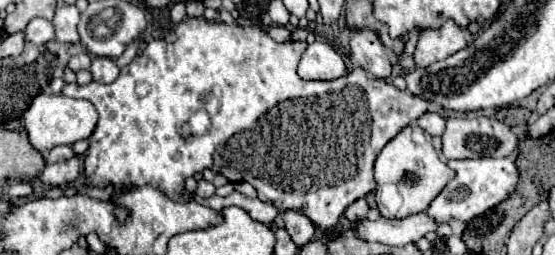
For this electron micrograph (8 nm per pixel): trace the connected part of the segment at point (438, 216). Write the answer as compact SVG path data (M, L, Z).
M511 157L461 159L461 161L447 161L447 165L455 171L455 177L445 185L445 189L431 201L431 205L425 211L437 223L451 223L453 219L471 221L473 217L483 215L487 209L493 209L503 199L507 199L515 191L519 179L515 161Z

